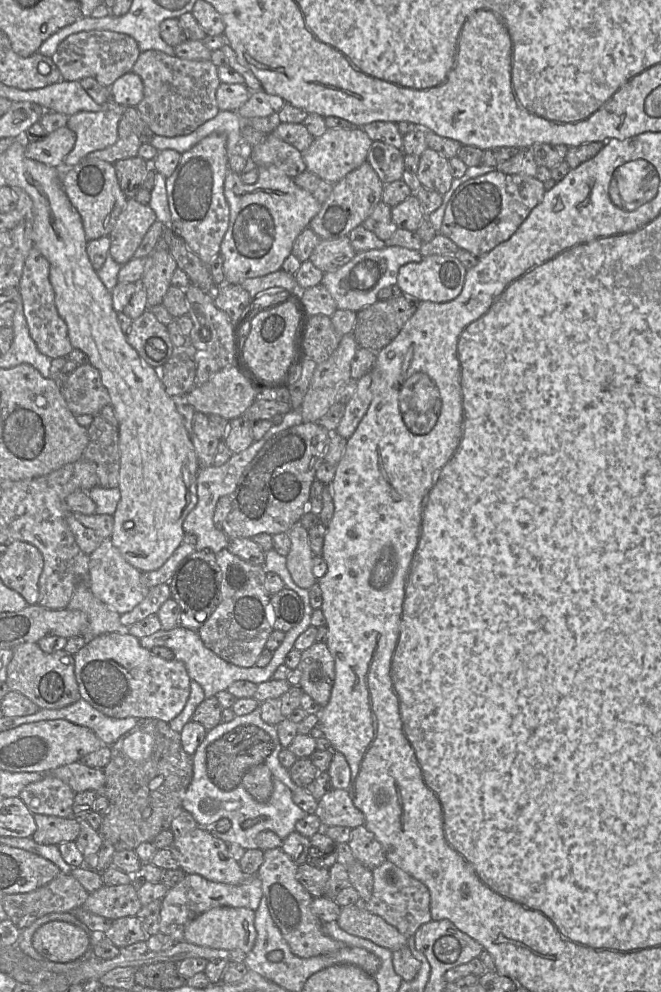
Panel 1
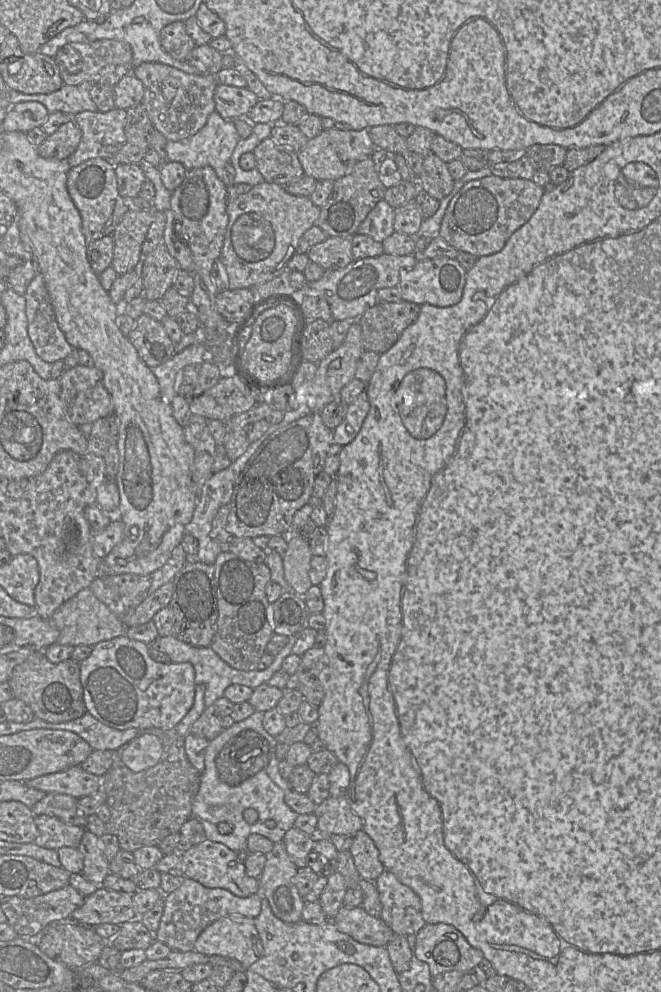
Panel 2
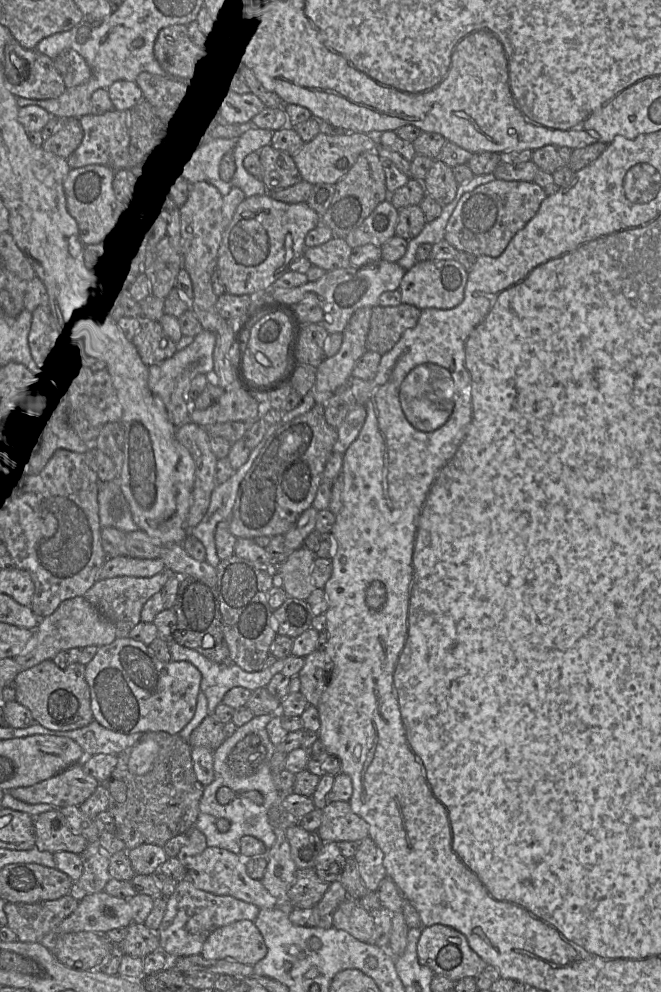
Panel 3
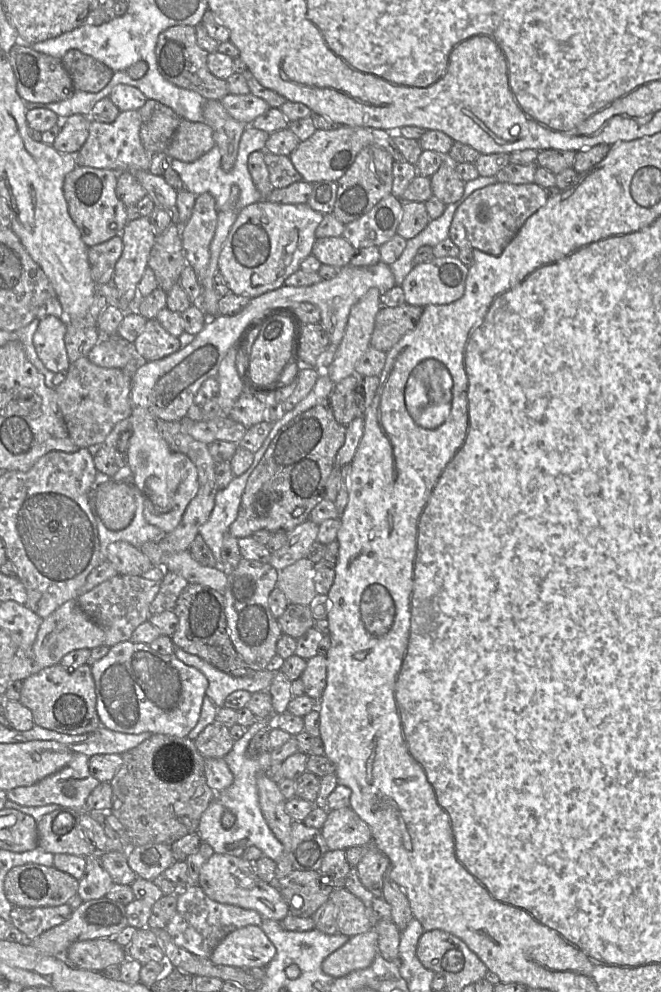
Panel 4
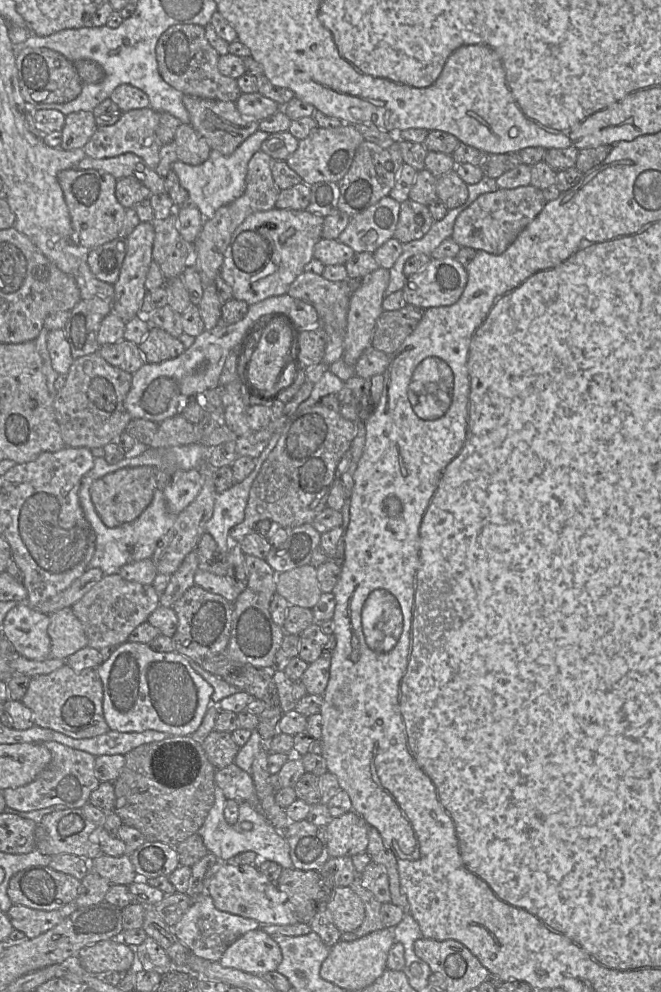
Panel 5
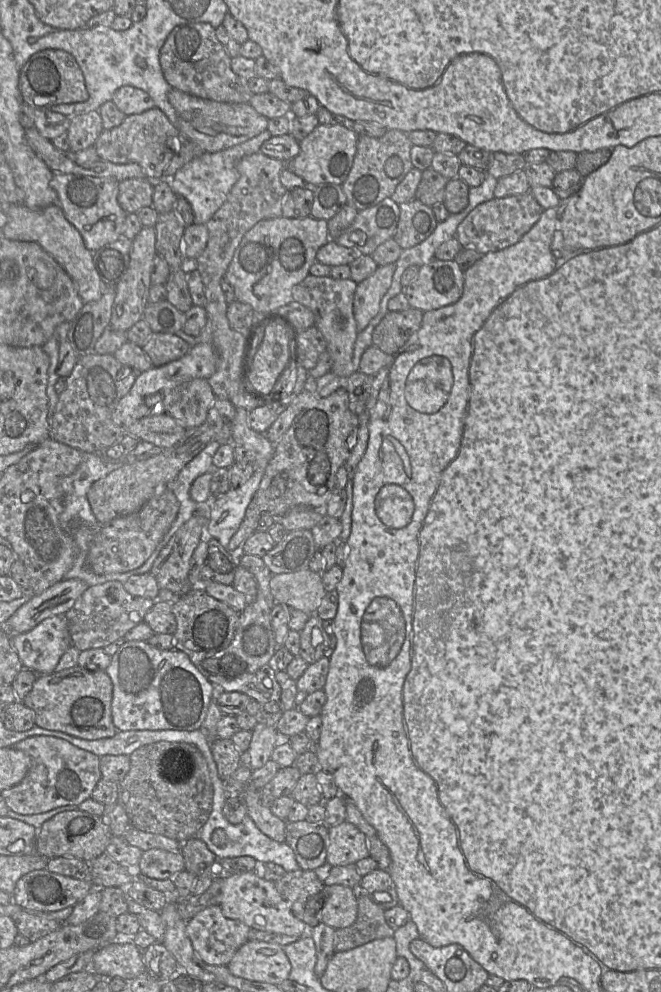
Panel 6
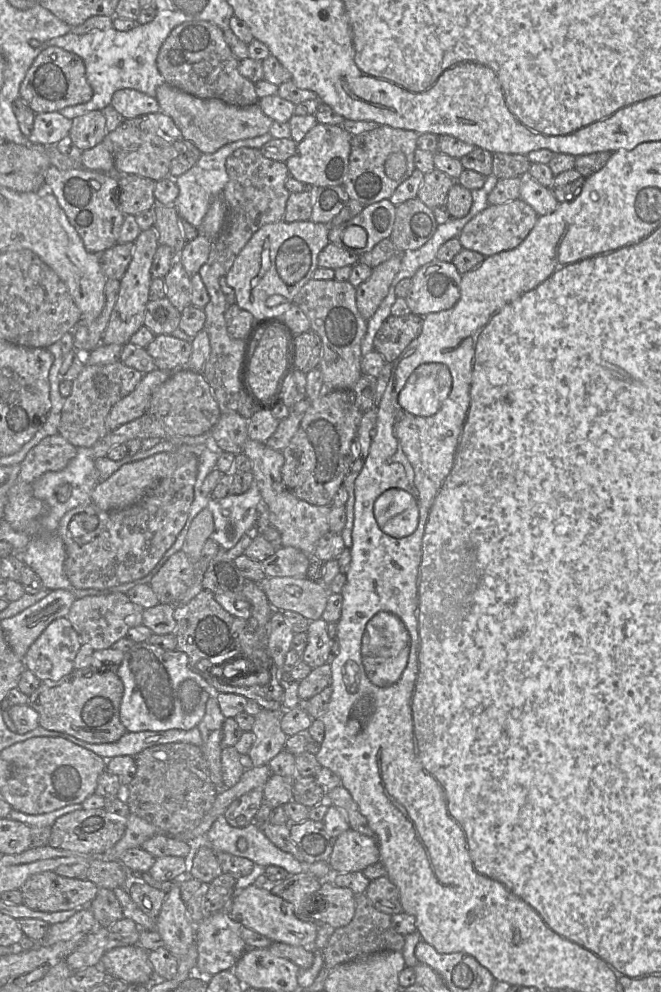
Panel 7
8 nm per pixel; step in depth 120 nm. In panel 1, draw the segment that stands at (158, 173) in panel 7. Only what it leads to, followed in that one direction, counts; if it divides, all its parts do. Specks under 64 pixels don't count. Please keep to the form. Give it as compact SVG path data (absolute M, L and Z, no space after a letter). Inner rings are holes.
M111 99L99 112L78 112L69 116L67 127L76 134L76 142L64 159L65 168L83 161L88 154L114 145L118 139L118 125L126 107Z

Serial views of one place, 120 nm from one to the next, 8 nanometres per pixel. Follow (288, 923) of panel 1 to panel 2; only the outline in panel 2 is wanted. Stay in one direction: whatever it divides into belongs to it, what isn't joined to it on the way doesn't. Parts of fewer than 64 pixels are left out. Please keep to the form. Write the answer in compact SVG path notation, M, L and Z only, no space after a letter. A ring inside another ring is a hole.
M284 842L275 843L265 856L265 866L258 878L259 893L267 899L272 912L280 920L286 923L302 921L306 902L294 883L298 867L289 856Z

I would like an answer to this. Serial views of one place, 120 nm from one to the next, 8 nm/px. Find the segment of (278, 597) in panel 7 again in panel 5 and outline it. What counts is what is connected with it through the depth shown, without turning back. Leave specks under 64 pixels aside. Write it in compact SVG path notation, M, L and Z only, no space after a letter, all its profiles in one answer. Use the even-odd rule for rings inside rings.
M307 564L278 574L276 593L283 596L289 605L312 609L322 594L317 568Z

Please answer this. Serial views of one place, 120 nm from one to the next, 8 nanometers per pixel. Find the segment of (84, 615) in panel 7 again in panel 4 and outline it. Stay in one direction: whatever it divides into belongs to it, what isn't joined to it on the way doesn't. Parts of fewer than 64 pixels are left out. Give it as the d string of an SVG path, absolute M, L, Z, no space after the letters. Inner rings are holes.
M116 574L80 594L77 602L84 613L104 632L104 645L111 647L131 638L133 631L150 618L150 604L160 588L160 582L138 575Z

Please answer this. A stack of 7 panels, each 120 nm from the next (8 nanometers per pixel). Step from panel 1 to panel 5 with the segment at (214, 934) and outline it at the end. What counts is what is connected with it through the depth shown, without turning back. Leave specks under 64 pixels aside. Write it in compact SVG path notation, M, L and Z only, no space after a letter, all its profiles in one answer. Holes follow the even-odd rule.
M261 927L243 934L223 953L219 963L256 976L276 971L282 952L270 935Z

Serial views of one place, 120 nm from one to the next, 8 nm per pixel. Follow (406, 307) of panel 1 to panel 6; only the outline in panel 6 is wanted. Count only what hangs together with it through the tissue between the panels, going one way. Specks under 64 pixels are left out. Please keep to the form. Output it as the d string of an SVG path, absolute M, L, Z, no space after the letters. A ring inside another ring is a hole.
M416 308L388 311L372 333L372 346L388 356L396 353L420 328L423 311Z

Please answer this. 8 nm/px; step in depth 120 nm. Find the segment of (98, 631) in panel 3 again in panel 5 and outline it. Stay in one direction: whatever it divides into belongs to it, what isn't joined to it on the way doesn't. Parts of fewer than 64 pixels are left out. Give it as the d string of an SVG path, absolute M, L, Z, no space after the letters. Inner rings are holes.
M71 607L49 614L50 657L63 659L88 646L84 627Z

